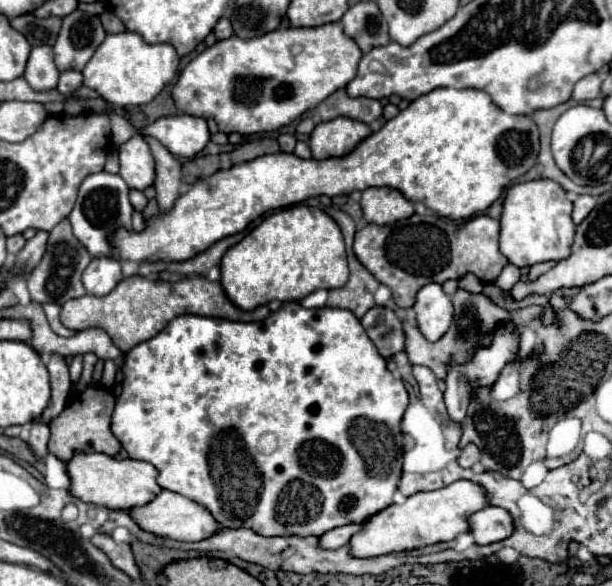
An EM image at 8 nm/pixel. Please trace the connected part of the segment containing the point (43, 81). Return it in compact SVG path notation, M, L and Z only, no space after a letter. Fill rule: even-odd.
M39 45L39 47L31 49L31 55L29 55L23 77L27 79L27 83L35 91L47 91L47 89L57 87L59 71L55 67L51 51L53 49L49 45Z

